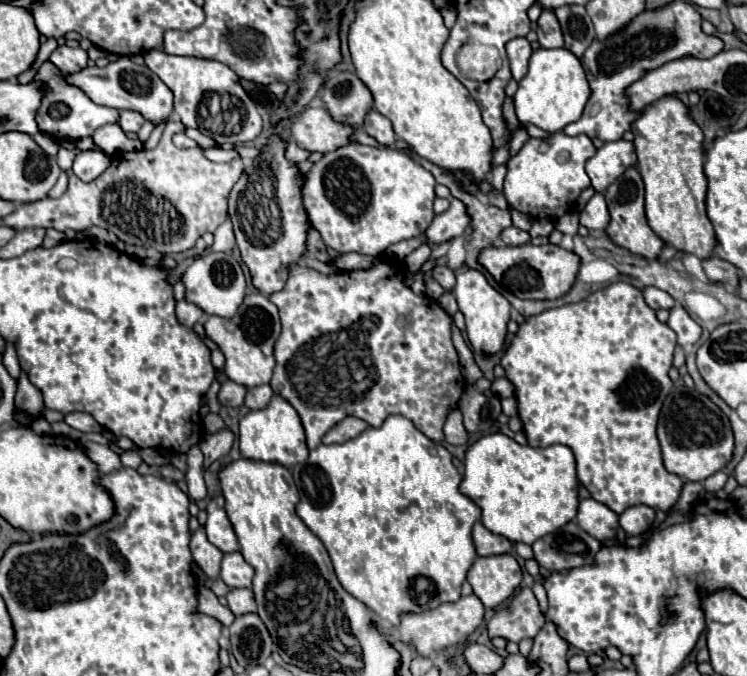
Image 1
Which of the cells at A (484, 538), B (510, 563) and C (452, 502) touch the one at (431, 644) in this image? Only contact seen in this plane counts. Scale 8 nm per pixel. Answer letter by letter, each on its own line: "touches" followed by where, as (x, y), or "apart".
A: apart
B: touches (480, 601)
C: touches (426, 610)

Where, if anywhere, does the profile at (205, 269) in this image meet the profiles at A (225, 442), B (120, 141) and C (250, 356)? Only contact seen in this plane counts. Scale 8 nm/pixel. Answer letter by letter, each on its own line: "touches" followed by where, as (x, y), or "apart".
A: apart
B: apart
C: touches (230, 316)

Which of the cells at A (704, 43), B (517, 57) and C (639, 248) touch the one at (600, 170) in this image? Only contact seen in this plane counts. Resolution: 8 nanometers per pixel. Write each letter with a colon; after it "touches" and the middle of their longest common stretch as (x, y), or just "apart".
A: touches (613, 140)
B: apart
C: touches (618, 178)

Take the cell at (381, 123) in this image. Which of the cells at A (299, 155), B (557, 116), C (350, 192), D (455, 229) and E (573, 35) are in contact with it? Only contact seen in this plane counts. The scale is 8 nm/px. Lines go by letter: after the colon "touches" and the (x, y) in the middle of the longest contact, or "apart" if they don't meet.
A: apart
B: apart
C: touches (385, 147)
D: apart
E: apart

